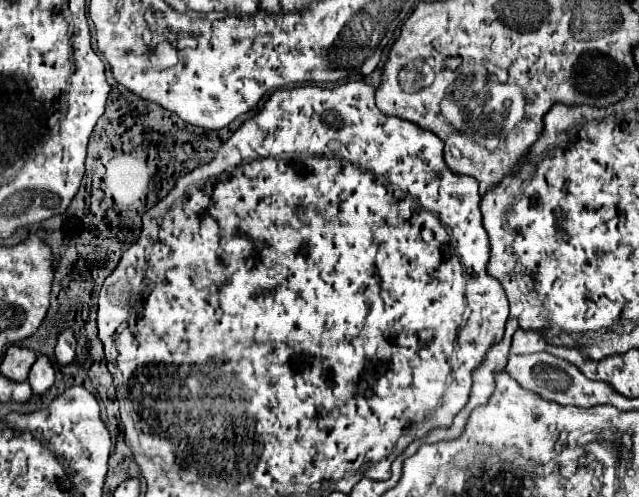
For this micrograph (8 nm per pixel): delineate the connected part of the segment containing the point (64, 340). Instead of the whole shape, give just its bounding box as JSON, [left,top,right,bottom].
[55,329,75,367]

